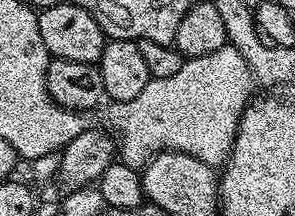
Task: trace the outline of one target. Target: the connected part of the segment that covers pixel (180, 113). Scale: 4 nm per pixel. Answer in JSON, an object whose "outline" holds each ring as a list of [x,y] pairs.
{"outline":[[[227,43],[218,53],[188,58],[176,75],[170,75],[167,79],[151,79],[147,87],[143,87],[143,91],[135,95],[135,99],[112,102],[105,113],[104,124],[115,138],[119,160],[132,169],[140,171],[156,153],[169,151],[186,153],[203,163],[221,167],[228,162],[233,152],[237,128],[243,111],[251,100],[249,92],[252,89],[255,89],[253,72],[247,67],[237,48]]]}

